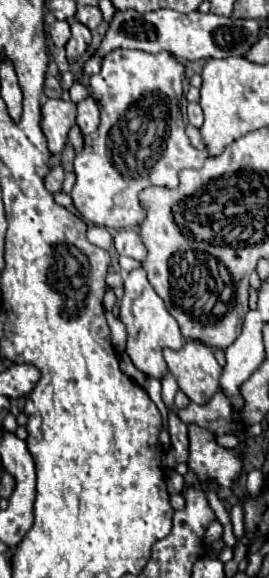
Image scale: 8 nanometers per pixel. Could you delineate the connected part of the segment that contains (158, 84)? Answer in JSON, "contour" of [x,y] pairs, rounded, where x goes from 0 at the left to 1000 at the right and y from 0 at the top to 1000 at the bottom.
{"contour":[[[461,83],[416,87],[379,104],[379,121],[335,131],[342,170],[372,183],[379,211],[342,232],[320,235],[312,260],[275,277],[283,318],[260,336],[283,363],[320,384],[439,398],[513,391],[543,370],[543,360],[520,349],[513,336],[535,325],[550,325],[550,318],[639,329],[662,322],[662,294],[729,291],[773,277],[770,258],[721,256],[684,228],[684,208],[669,197],[677,131],[684,131],[684,114],[662,111],[625,90],[550,93],[535,87],[461,87]]]}

